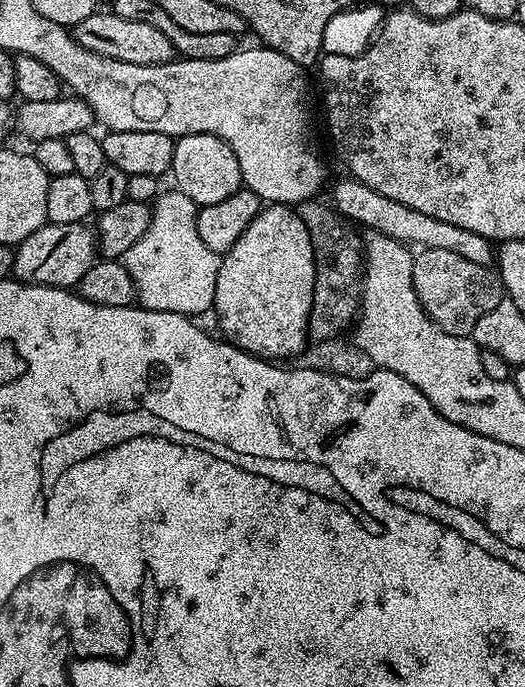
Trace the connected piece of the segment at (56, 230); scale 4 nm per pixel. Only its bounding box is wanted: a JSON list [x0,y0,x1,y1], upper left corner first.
[12,224,98,289]

